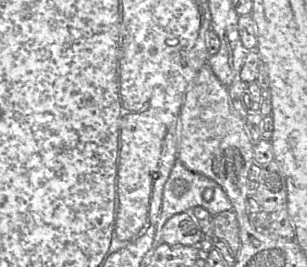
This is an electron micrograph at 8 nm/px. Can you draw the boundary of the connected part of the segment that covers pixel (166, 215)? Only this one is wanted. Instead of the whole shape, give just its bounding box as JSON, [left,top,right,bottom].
[153,160,232,250]

